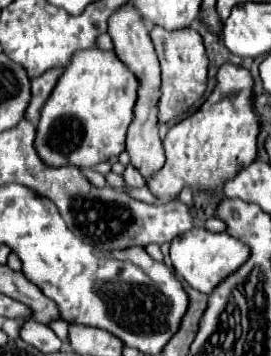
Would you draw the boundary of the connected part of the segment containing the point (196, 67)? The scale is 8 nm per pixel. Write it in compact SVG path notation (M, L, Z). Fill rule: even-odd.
M163 27L151 29L151 39L161 63L161 99L157 101L159 125L185 113L207 87L207 55L201 35L195 29L189 31L165 31Z

